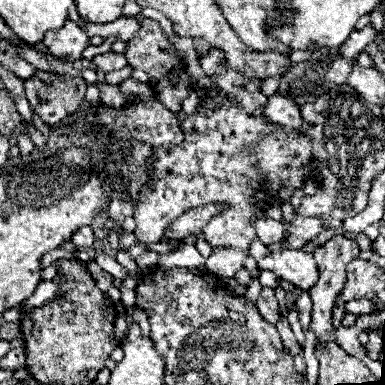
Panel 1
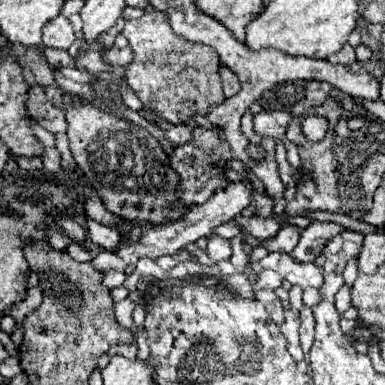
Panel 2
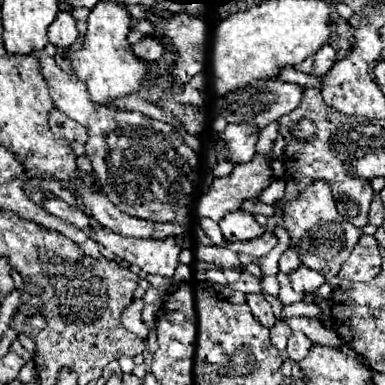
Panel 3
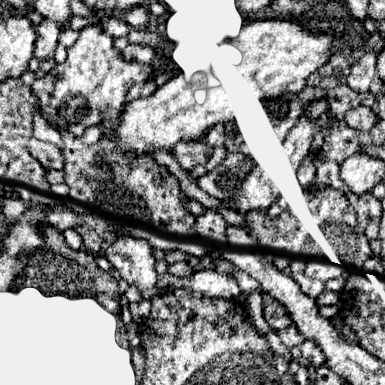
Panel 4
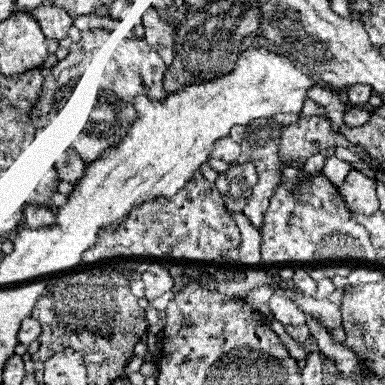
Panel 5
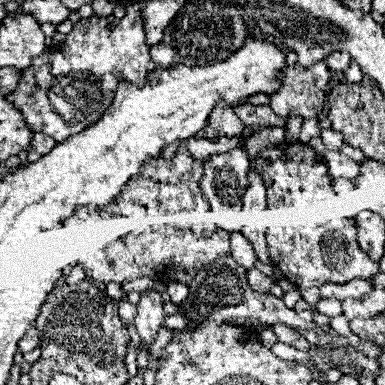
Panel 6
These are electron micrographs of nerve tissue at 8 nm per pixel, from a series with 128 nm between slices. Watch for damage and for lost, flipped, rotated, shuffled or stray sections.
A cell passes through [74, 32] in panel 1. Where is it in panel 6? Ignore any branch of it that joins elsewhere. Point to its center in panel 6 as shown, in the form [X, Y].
[45, 11]

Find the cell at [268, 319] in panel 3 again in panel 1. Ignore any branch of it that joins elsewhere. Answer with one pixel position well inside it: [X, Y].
[267, 302]

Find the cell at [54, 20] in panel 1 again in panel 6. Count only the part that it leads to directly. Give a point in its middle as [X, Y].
[20, 41]

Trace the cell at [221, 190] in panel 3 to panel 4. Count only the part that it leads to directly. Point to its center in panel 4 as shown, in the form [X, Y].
[262, 187]

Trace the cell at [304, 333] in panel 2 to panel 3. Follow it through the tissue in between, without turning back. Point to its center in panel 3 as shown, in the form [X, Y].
[298, 345]

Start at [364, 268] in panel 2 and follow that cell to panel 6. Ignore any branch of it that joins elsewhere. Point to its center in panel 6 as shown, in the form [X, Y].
[372, 305]

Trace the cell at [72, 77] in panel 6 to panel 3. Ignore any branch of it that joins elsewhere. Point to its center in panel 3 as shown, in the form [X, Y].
[106, 64]

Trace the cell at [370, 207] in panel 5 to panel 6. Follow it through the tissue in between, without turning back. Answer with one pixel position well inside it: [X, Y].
[339, 166]

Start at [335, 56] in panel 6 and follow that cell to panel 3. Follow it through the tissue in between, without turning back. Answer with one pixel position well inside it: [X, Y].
[348, 88]

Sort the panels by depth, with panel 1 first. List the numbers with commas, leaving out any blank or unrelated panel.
1, 2, 3, 4, 5, 6

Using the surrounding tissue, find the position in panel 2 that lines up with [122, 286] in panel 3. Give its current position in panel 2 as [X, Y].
[111, 286]

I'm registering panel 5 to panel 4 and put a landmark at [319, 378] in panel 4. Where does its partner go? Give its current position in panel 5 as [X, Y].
[321, 372]

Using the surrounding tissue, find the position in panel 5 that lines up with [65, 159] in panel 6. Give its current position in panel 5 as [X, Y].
[82, 197]

